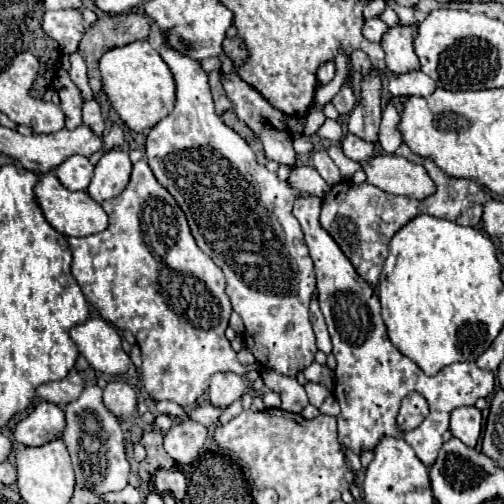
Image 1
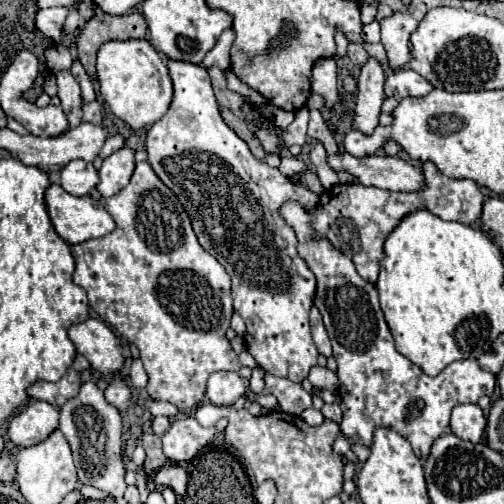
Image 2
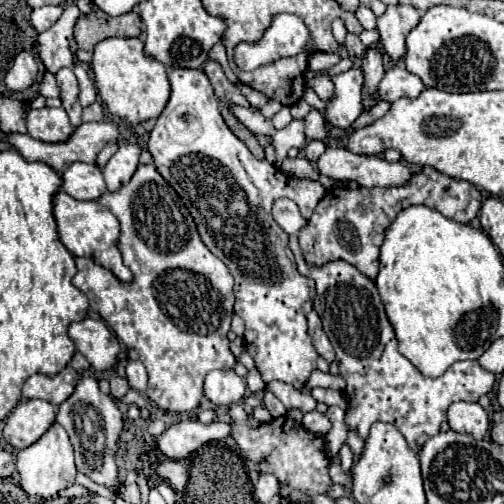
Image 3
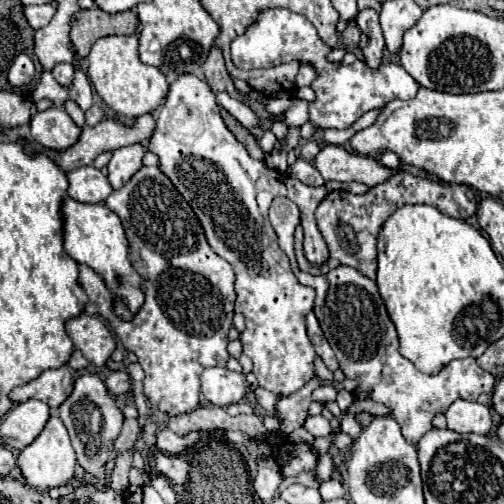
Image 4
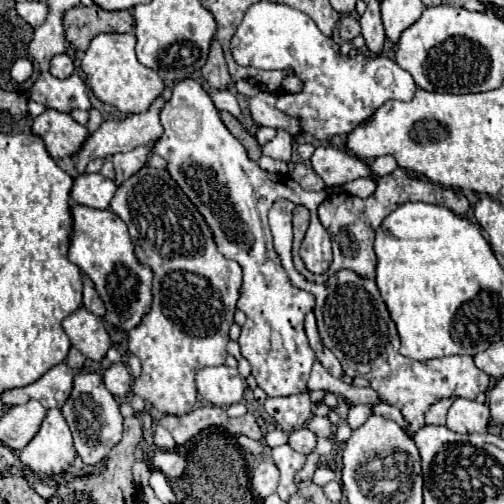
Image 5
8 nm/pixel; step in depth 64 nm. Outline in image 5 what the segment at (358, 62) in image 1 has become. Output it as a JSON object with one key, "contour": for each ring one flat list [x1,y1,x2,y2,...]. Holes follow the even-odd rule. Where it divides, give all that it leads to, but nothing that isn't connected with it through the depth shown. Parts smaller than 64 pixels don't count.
{"contour":[[342,14,338,24,338,34,342,40,352,40,360,34,360,24,352,14]]}

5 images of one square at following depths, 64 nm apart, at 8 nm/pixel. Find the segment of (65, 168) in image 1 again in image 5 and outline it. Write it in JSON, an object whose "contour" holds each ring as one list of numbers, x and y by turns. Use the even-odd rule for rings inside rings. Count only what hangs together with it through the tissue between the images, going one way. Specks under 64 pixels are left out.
{"contour":[[80,174,74,180,74,188,70,192,72,200,82,204,82,206,90,206,96,210,108,210,112,196,116,192,116,184,100,174]]}

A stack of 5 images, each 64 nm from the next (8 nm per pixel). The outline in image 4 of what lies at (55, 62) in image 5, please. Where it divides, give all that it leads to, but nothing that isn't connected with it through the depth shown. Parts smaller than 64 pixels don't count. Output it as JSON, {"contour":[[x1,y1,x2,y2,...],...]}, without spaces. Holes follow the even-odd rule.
{"contour":[[56,64,56,68,52,68,52,76,60,84,70,84,74,78,74,66,72,64]]}

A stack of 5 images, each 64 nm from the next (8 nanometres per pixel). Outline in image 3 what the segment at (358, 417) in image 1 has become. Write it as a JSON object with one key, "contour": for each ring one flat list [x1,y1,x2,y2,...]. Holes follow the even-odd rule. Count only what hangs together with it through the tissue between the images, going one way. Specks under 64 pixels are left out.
{"contour":[[278,198,272,204,272,218,290,238,288,248,296,258,298,272,316,282,314,310,322,318,324,332,336,350,340,376,346,380,346,396,352,404,352,410,346,412,348,428,358,430,358,434,366,438,374,422,392,422,408,440,410,448,420,452,426,438,440,430,452,402,478,402,482,394,492,392,496,376,480,368,476,360,456,362,438,378,420,374,420,370,398,352,398,340,380,302,376,284,344,260,330,262,322,268,310,268,298,246,298,230,304,228,306,222,292,200]]}

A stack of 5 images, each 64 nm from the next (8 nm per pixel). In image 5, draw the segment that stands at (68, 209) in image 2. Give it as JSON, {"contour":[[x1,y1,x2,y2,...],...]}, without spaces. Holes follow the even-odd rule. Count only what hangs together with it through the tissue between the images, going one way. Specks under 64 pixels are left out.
{"contour":[[72,204,72,218,74,234,68,250,70,262,80,266,80,270,94,282,94,288,106,308,102,318,110,330,130,332,140,326,140,320,144,320,148,308,152,306,152,268,136,260,128,228,112,210,102,212,82,204]]}

